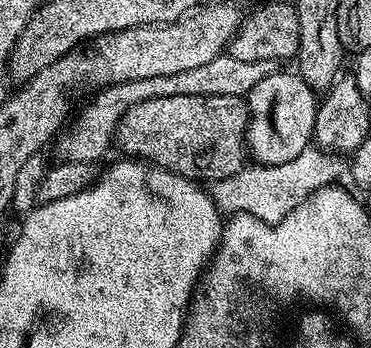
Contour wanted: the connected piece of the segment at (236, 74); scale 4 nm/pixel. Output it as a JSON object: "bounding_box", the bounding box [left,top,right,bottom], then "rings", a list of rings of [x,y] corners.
{"bounding_box":[60,52,275,162],"rings":[[[228,52],[215,56],[207,64],[199,68],[191,68],[188,72],[174,72],[171,76],[147,76],[147,80],[131,80],[118,82],[104,87],[98,93],[98,98],[82,112],[77,118],[77,123],[66,129],[60,137],[61,150],[66,162],[96,162],[102,161],[101,157],[108,152],[109,146],[114,145],[117,125],[119,120],[135,104],[143,104],[143,100],[155,100],[163,96],[239,96],[245,98],[268,74],[274,73],[275,66],[272,62],[252,62],[239,60]]]}

